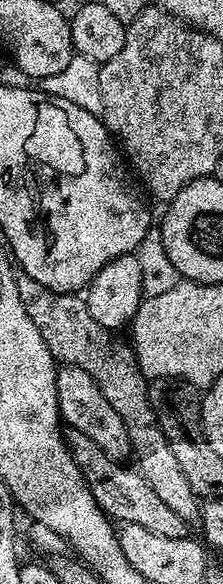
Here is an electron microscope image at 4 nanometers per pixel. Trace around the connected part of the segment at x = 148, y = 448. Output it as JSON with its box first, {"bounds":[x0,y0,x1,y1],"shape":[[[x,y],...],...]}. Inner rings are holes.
{"bounds":[16,269,202,524],"shape":[[[22,269],[16,270],[18,296],[22,300],[22,308],[26,308],[26,316],[34,320],[38,332],[42,332],[42,340],[46,340],[46,348],[50,348],[52,357],[57,363],[82,368],[82,372],[90,375],[90,380],[98,384],[102,396],[110,400],[114,412],[122,416],[122,424],[126,424],[126,432],[130,436],[132,454],[136,458],[135,465],[140,475],[154,488],[154,492],[165,504],[182,516],[189,524],[195,523],[202,509],[201,499],[190,488],[190,480],[182,476],[182,468],[178,468],[178,459],[170,452],[170,444],[150,408],[148,399],[149,379],[140,371],[136,352],[127,341],[120,339],[119,333],[102,328],[94,316],[90,316],[90,308],[83,297],[76,294],[55,294],[46,289],[38,280],[26,276]]]}

